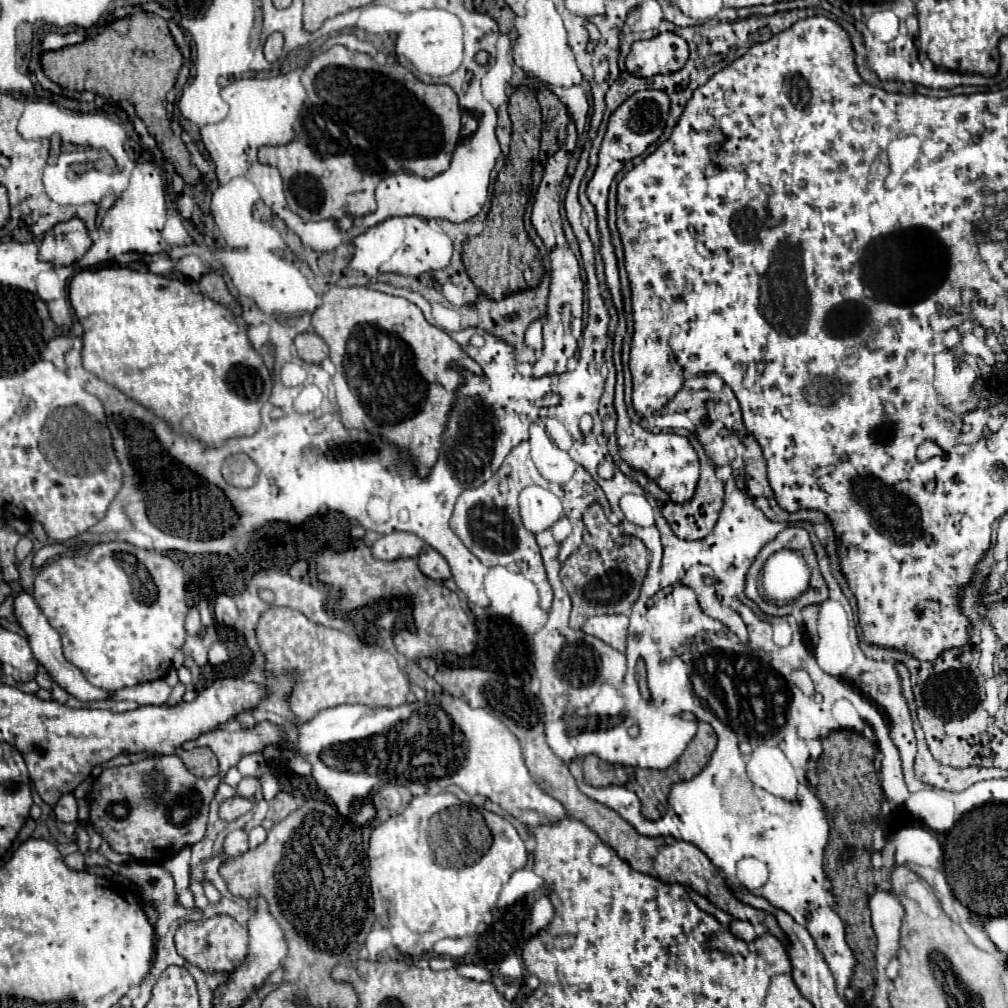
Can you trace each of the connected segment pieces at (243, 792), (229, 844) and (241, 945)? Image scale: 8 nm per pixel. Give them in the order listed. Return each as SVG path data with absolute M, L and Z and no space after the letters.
M243 777L237 785L237 793L241 797L253 797L257 789L259 789L259 777Z
M243 829L231 831L225 837L223 847L225 847L225 855L227 857L239 857L239 855L243 855L249 849L249 845L247 845L247 833Z
M215 915L211 919L201 919L201 921L189 921L183 923L177 933L175 933L175 945L181 957L185 957L191 965L199 965L203 971L233 971L247 955L247 927L239 925L233 917L229 915Z

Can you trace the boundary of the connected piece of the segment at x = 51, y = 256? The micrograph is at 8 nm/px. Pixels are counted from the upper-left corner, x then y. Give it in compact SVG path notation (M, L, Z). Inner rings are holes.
M69 219L49 229L39 247L39 259L53 265L73 265L91 247L89 231L81 219Z

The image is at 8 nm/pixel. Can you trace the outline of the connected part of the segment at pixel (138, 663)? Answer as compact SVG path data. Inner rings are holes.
M109 541L109 543L93 545L89 553L79 553L79 557L61 557L55 563L51 563L49 567L43 567L35 577L35 593L33 593L33 597L35 597L35 601L39 605L39 609L43 611L43 615L47 617L47 621L51 623L51 627L61 635L65 657L75 667L79 667L79 671L83 673L83 677L91 685L107 689L107 691L115 691L115 689L135 687L135 685L143 685L143 683L159 679L159 677L165 677L167 667L171 667L173 653L183 647L185 637L187 637L187 631L185 631L185 615L187 615L185 593L187 593L185 591L185 573L167 555L161 555L161 553L155 553L155 551L145 551L145 549L139 549L139 547L135 547L131 543L125 543L125 541Z

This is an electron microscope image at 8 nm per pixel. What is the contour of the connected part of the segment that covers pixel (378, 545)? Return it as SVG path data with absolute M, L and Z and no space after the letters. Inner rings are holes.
M399 531L377 539L371 547L371 553L375 559L391 561L391 559L403 559L403 557L417 557L423 547L425 547L423 539L419 539L413 533Z

